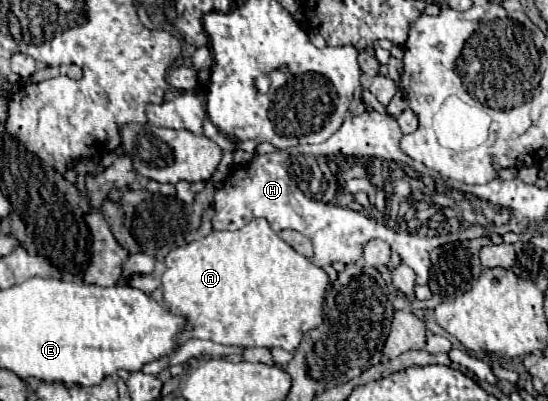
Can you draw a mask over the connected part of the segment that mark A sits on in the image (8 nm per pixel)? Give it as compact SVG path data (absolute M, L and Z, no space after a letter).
M252 219L238 231L212 231L200 241L172 249L166 259L166 271L162 275L164 301L176 315L190 319L192 327L188 333L180 335L178 345L196 337L210 339L222 345L234 347L266 347L266 349L286 349L294 351L304 333L316 329L322 323L322 305L328 285L328 275L308 261L304 255L296 253L288 243L284 243L268 225L266 219Z

